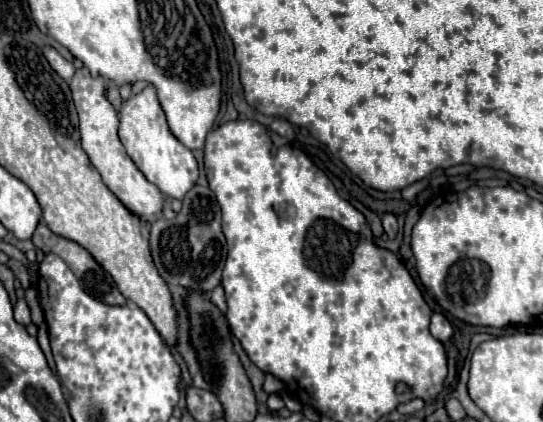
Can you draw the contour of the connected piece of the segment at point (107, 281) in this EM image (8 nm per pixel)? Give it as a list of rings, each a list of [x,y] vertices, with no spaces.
[[[44,222],[38,224],[36,232],[32,234],[32,242],[44,254],[52,252],[52,254],[58,254],[62,260],[66,260],[66,264],[72,268],[72,272],[80,280],[82,288],[92,298],[96,298],[104,304],[112,304],[112,306],[126,304],[126,298],[116,288],[112,276],[80,244],[54,234]]]

